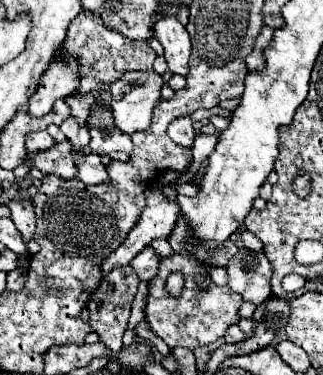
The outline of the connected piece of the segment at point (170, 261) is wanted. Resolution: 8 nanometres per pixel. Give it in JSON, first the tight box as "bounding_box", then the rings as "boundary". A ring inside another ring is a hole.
{"bounding_box":[146,257,242,349],"boundary":[[[162,257],[160,259],[160,273],[148,283],[150,285],[150,295],[148,295],[148,305],[146,305],[146,319],[150,323],[150,329],[170,347],[186,347],[186,349],[196,349],[202,345],[208,345],[216,339],[220,339],[226,333],[228,325],[238,323],[238,305],[242,305],[242,297],[238,293],[230,291],[228,287],[216,287],[212,279],[208,279],[208,289],[198,293],[198,285],[194,281],[194,275],[200,271],[200,263],[194,263],[192,257]],[[172,273],[180,273],[184,277],[184,289],[180,297],[172,297],[166,291],[166,279]]]}

